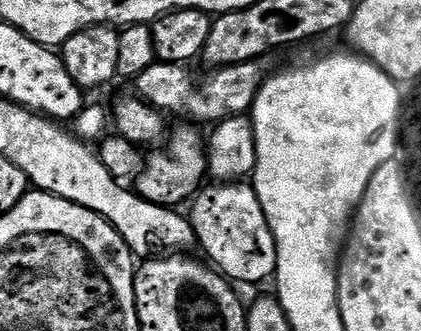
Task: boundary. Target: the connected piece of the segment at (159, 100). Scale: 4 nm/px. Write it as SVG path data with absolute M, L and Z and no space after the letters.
M263 59L244 60L240 64L225 64L217 67L209 76L195 80L187 71L187 67L178 64L162 64L155 62L134 80L135 95L141 100L159 108L165 114L173 112L176 116L185 116L185 121L197 125L215 126L222 120L251 113L256 92L266 79Z

